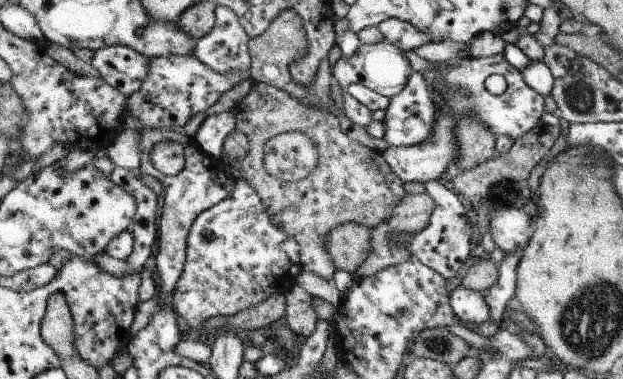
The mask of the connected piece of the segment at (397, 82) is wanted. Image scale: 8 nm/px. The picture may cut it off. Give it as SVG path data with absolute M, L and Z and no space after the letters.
M386 39L378 44L360 45L352 56L340 58L332 68L333 78L342 88L350 84L364 84L374 92L387 96L387 100L406 86L412 71L406 52Z

